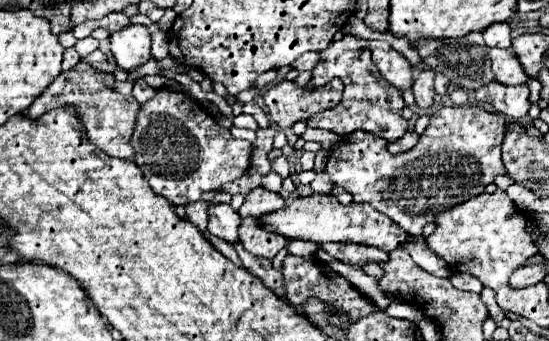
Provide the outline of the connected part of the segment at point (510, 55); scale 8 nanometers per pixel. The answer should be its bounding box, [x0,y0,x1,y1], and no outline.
[488,48,528,86]

